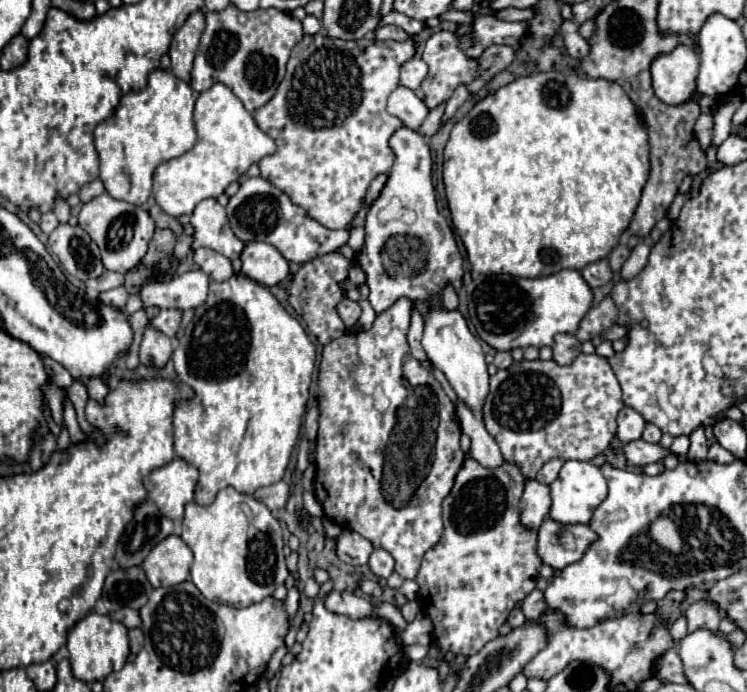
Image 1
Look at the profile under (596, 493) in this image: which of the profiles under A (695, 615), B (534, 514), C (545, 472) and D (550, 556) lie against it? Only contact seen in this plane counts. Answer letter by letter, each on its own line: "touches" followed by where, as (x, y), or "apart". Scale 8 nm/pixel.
A: apart
B: touches (550, 500)
C: touches (558, 474)
D: touches (566, 523)

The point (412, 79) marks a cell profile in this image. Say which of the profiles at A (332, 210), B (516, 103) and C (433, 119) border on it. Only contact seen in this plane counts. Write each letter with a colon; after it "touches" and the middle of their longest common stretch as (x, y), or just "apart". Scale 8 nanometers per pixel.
A: touches (400, 68)
B: apart
C: apart

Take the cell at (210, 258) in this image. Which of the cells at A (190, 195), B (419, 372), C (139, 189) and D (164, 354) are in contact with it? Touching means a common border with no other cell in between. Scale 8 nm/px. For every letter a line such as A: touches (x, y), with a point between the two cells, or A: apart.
A: apart
B: apart
C: apart
D: apart

